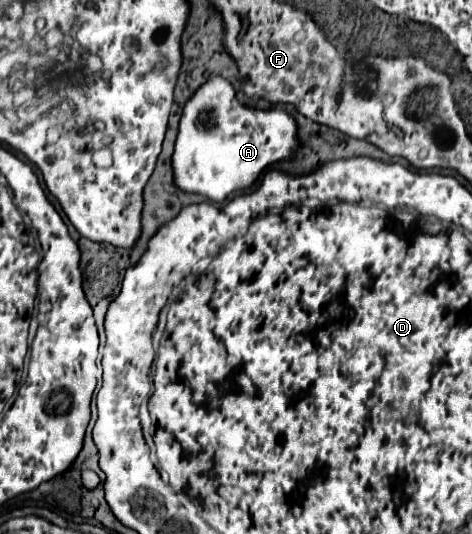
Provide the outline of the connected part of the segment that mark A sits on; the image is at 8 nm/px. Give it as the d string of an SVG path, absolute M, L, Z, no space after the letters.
M211 76L183 106L173 152L173 178L187 194L201 194L223 202L233 190L249 188L275 162L301 156L297 120L283 108L257 110L237 100L235 88L223 76Z

